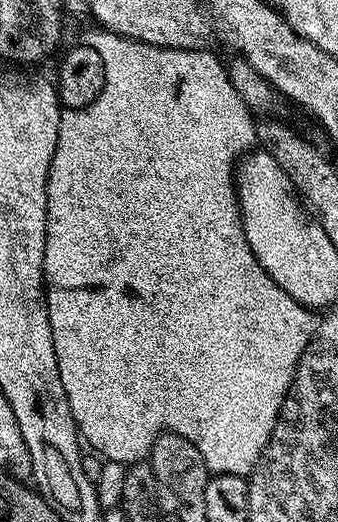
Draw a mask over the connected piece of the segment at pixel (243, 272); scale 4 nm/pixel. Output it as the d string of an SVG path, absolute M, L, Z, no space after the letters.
M99 28L94 29L81 38L81 42L82 45L94 46L101 52L101 64L105 64L105 88L101 88L101 96L97 96L97 100L93 100L93 104L76 110L64 109L61 116L61 128L57 136L57 148L53 152L53 160L47 177L47 239L45 240L45 260L43 261L43 285L47 295L49 324L53 328L53 348L57 352L57 368L61 372L61 384L65 384L65 396L69 400L69 408L75 416L75 424L79 428L82 441L86 445L88 442L96 450L92 451L106 461L124 464L142 462L150 455L159 435L168 433L185 436L185 440L189 440L189 444L193 444L193 448L197 448L197 452L201 452L201 460L205 460L208 471L212 475L250 475L259 463L259 458L263 454L264 448L267 447L268 440L271 439L271 431L279 419L279 413L291 387L291 379L295 376L297 364L301 360L305 348L310 344L311 337L315 335L315 329L319 326L316 311L293 300L293 296L289 296L289 292L285 292L285 288L281 288L274 282L269 276L269 272L265 272L265 268L261 268L257 256L253 256L253 248L249 248L245 238L245 228L242 216L239 214L239 197L235 191L235 167L239 159L256 145L257 122L254 122L256 119L253 117L253 111L245 104L245 100L241 100L241 96L237 96L237 88L233 88L233 84L229 80L224 59L221 60L217 55L210 54L212 52L210 49L165 48L144 42L133 42L129 38L120 38L117 34L104 32Z

